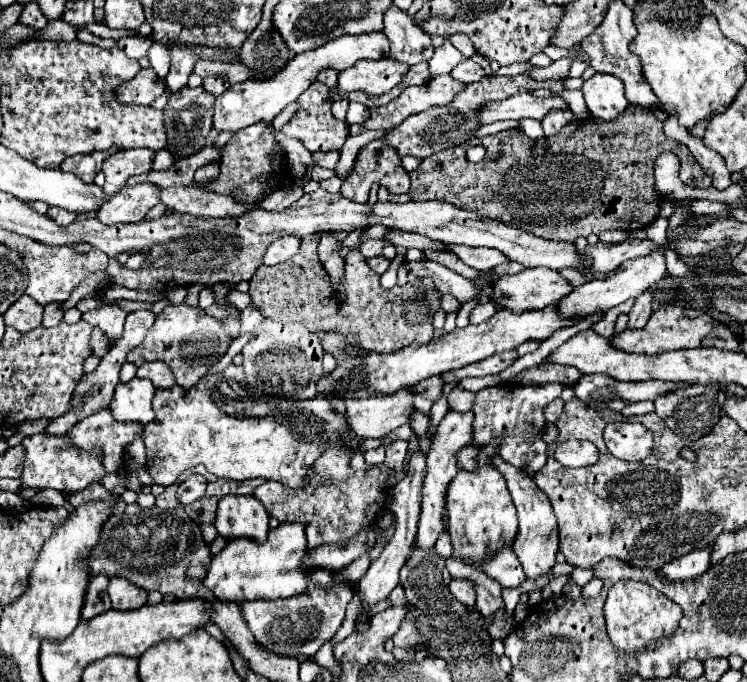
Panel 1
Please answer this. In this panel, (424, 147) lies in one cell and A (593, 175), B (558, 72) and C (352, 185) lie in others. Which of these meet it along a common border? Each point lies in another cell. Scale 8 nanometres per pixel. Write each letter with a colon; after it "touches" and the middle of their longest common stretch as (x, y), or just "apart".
A: touches (446, 149)
B: touches (544, 79)
C: touches (392, 146)

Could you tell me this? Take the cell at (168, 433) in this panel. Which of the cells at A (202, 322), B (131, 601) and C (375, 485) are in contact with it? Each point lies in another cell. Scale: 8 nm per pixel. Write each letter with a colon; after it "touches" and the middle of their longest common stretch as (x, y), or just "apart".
A: touches (190, 387)
B: apart
C: touches (312, 463)

